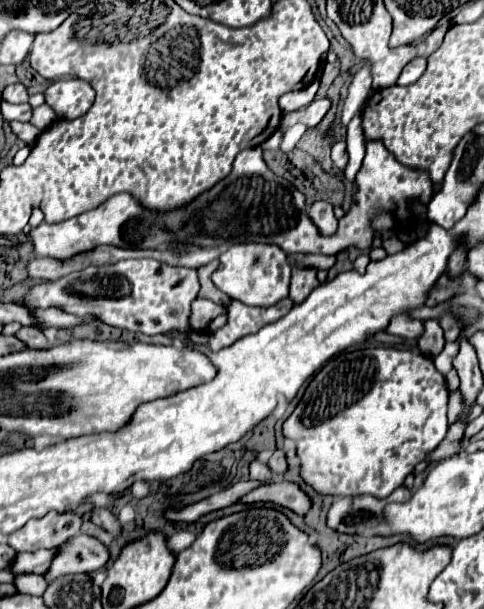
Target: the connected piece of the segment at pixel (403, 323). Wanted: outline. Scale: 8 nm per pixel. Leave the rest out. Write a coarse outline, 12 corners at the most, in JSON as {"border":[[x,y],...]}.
{"border":[[405,316],[391,320],[389,334],[405,340],[421,338],[423,320]]}

